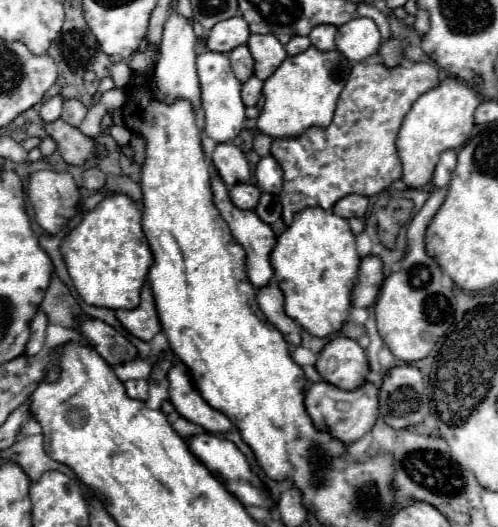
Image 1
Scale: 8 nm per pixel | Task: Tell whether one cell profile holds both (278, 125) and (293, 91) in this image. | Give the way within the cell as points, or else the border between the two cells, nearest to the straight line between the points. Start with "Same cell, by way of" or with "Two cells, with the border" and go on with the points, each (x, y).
Same cell, by way of (273, 121)

